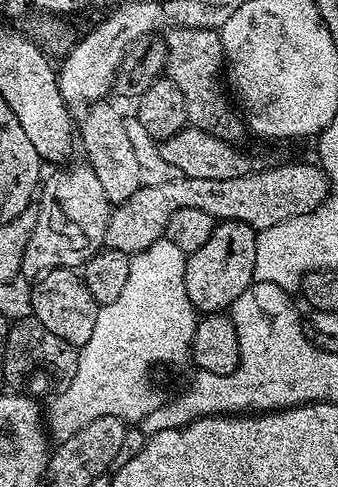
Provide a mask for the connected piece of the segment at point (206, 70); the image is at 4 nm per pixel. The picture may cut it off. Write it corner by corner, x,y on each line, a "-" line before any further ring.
187,28
188,49
176,49
167,54
166,76
176,84
186,99
189,124
207,134
214,135
224,141
239,142
244,132
244,125
237,110
230,107
228,99
218,83
218,77
223,74
225,60
224,48
221,45
219,32
213,28

